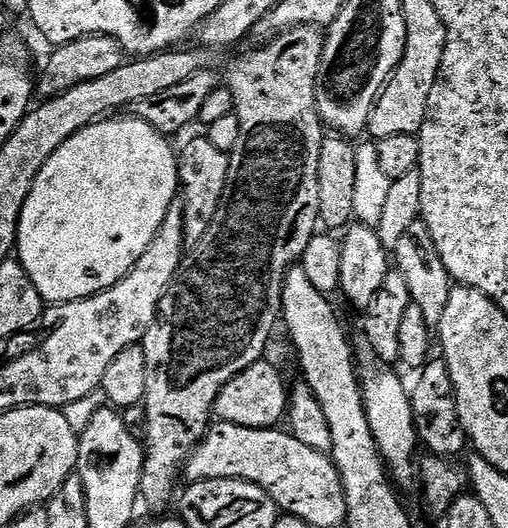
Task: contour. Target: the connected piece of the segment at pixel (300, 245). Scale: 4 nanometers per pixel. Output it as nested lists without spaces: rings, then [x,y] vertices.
[[[301,25],[295,29],[289,29],[283,33],[279,33],[278,36],[273,37],[271,41],[259,44],[258,49],[254,49],[251,53],[246,53],[243,57],[238,57],[230,65],[230,70],[227,71],[226,77],[224,73],[225,84],[232,91],[232,99],[234,100],[234,111],[238,117],[238,122],[240,123],[240,131],[242,132],[242,140],[238,142],[238,146],[235,147],[233,153],[230,154],[230,166],[228,167],[228,179],[226,180],[226,185],[222,189],[222,196],[217,202],[216,208],[218,210],[213,210],[212,216],[209,218],[204,235],[197,238],[189,246],[188,252],[182,258],[182,266],[176,271],[176,275],[172,279],[172,283],[168,287],[168,291],[164,295],[164,299],[160,299],[160,307],[156,311],[156,319],[152,323],[152,327],[148,327],[148,331],[144,335],[144,339],[141,341],[140,346],[144,353],[144,364],[145,364],[145,388],[144,404],[146,406],[146,436],[144,438],[144,468],[142,471],[142,482],[138,488],[141,500],[144,505],[147,505],[150,509],[162,509],[170,501],[170,496],[174,493],[174,476],[179,476],[180,470],[185,466],[186,458],[189,457],[190,452],[195,449],[198,444],[202,442],[202,436],[205,435],[206,430],[210,428],[212,424],[212,410],[214,408],[214,403],[218,398],[220,391],[229,383],[229,381],[236,375],[240,375],[240,371],[244,371],[248,367],[252,367],[252,363],[263,360],[267,356],[266,344],[270,341],[270,336],[274,333],[274,324],[277,326],[279,324],[280,318],[282,316],[282,284],[286,278],[287,269],[291,269],[296,264],[301,262],[304,251],[308,247],[308,243],[313,237],[319,232],[320,222],[318,219],[318,208],[320,207],[320,179],[318,178],[318,172],[320,171],[320,147],[322,146],[322,138],[324,136],[324,126],[322,120],[318,118],[318,108],[316,107],[316,75],[320,71],[320,59],[322,58],[322,43],[324,37],[321,32],[313,25]]]

